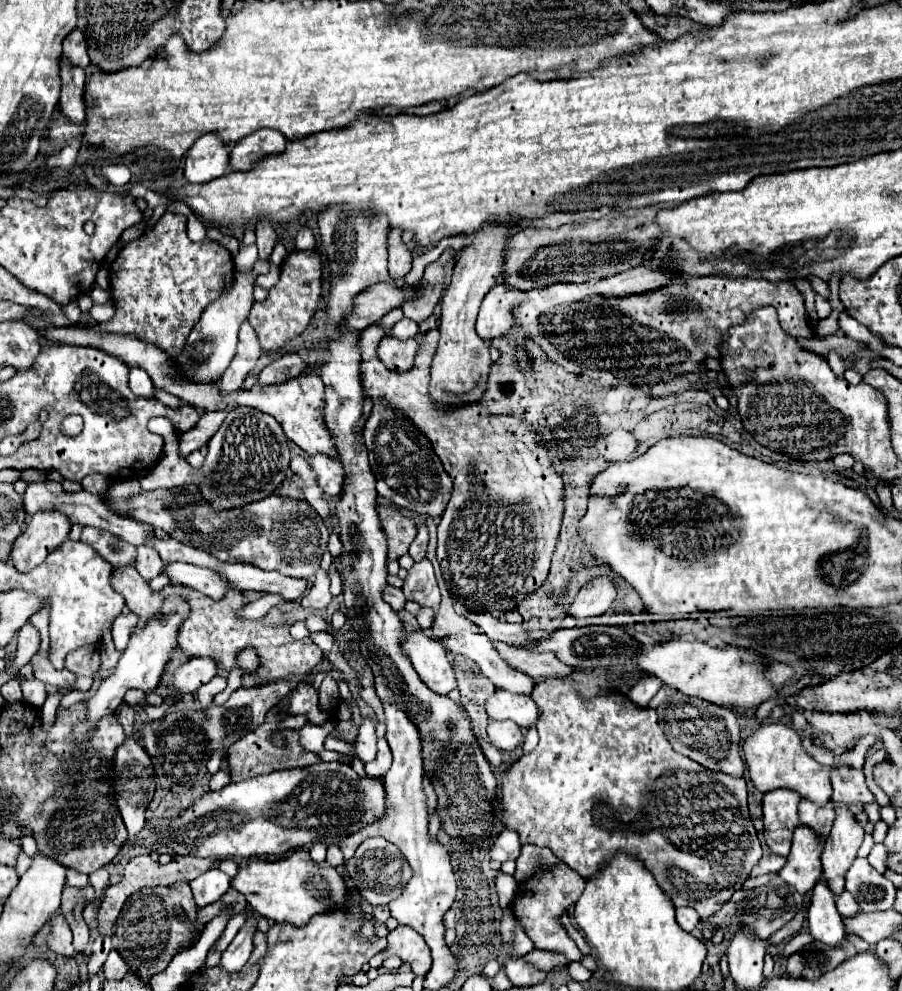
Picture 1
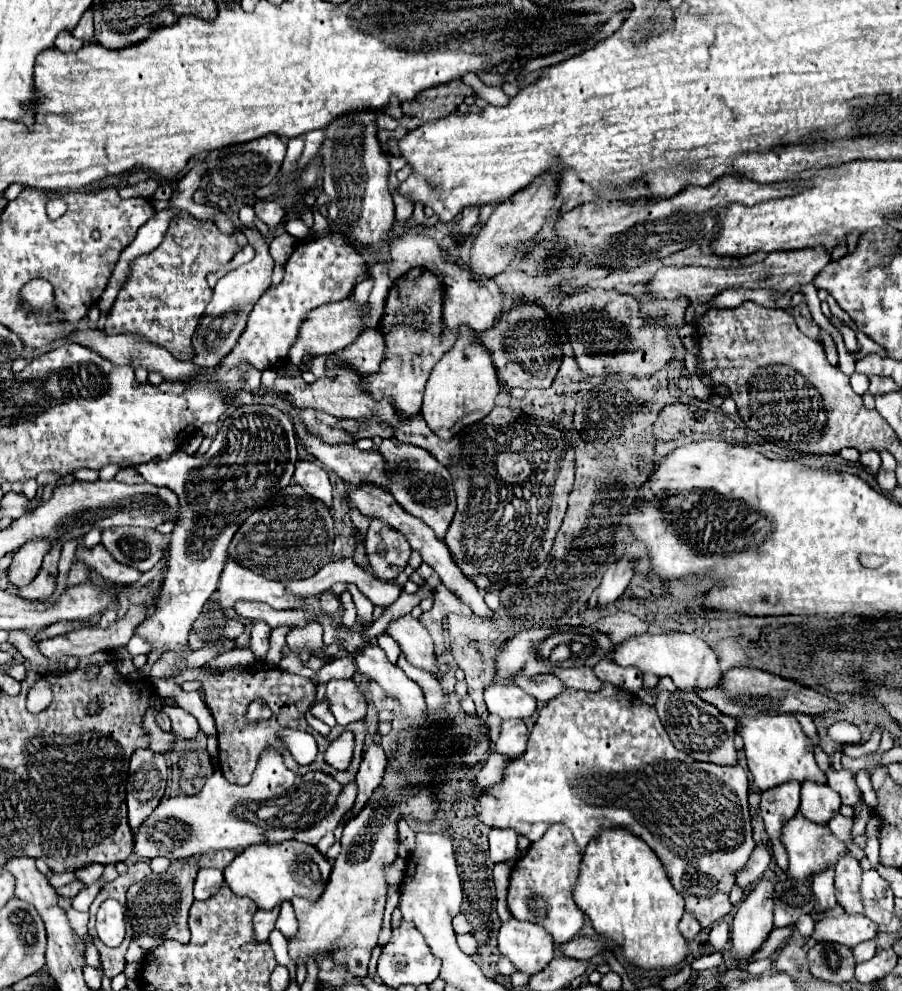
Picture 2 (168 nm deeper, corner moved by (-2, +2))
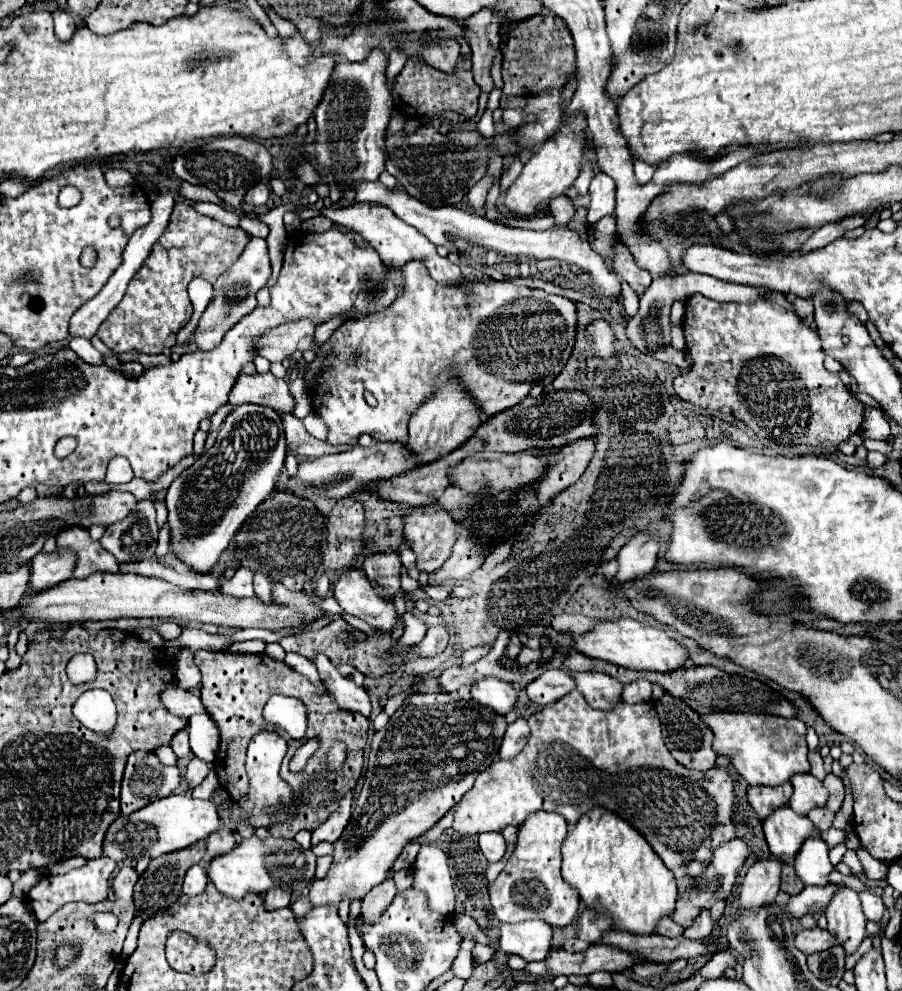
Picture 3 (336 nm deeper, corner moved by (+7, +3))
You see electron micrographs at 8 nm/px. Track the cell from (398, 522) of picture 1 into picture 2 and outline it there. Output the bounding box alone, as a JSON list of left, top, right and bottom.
[365,518,411,580]

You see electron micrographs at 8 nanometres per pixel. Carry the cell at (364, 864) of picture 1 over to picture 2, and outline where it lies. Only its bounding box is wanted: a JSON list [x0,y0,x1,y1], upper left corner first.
[385,858,405,886]

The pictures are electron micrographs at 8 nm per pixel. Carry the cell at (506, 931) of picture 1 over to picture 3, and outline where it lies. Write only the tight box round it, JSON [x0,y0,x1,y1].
[500,921,552,961]

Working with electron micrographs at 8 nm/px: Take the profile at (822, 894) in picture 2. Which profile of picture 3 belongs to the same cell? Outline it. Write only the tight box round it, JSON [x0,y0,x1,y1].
[794,835,834,885]

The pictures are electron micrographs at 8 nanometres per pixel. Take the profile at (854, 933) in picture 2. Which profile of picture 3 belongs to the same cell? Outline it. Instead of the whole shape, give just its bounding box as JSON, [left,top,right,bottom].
[794,927,838,955]

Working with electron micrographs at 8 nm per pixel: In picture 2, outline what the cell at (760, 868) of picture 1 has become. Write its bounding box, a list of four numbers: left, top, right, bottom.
[737,846,771,888]

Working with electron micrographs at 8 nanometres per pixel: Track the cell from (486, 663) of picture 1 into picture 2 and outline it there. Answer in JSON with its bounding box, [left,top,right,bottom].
[511,674,565,702]

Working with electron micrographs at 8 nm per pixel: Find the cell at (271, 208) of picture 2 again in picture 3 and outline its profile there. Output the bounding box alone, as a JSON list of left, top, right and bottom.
[244,183,270,207]

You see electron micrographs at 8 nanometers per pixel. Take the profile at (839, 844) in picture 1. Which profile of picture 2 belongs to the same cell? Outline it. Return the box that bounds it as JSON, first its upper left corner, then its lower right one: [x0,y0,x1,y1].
[835,850,863,914]

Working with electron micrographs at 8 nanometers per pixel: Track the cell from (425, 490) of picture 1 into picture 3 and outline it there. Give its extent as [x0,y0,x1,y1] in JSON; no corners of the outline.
[404,505,456,575]

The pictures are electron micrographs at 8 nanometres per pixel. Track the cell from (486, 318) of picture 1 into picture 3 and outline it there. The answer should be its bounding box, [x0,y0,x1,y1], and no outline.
[320,203,462,283]

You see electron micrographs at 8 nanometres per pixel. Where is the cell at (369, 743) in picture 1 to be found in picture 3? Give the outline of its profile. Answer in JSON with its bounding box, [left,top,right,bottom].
[312,793,354,847]

